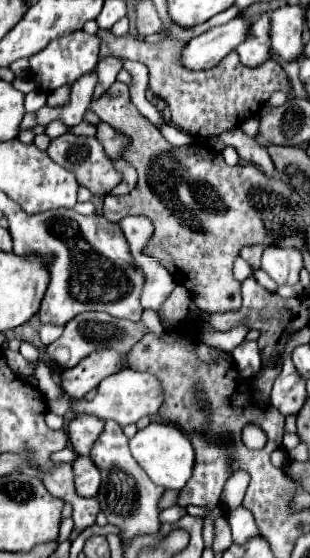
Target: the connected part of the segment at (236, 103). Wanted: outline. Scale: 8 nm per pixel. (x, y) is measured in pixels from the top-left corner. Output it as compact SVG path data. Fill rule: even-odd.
M98 29L96 35L100 37L100 57L126 57L148 67L152 81L150 89L168 103L172 111L172 123L192 137L206 139L242 125L244 119L256 115L260 107L264 107L274 91L284 91L288 93L288 97L292 95L288 89L288 75L274 59L268 59L260 67L244 67L236 51L232 51L208 71L188 71L180 65L180 51L184 43L166 39L152 45L146 41L138 41L130 33L116 37L110 29Z

